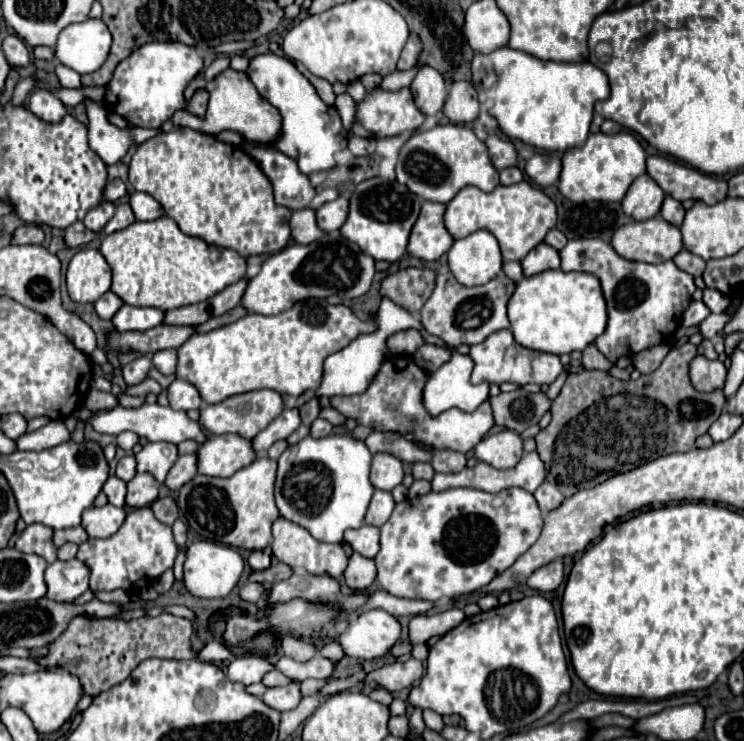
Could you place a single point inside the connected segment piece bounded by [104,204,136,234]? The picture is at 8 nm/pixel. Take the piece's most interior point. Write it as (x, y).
(124, 216)

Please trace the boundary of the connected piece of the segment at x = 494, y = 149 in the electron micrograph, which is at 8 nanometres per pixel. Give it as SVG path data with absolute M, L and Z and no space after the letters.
M488 136L488 138L486 138L486 146L488 146L488 152L490 152L492 164L494 164L498 170L516 164L516 148L514 148L514 144L512 144L508 138Z

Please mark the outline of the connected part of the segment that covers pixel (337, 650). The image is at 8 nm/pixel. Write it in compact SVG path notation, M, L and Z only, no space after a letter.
M328 642L328 644L324 644L322 650L320 650L320 654L322 654L324 658L336 662L336 664L344 658L344 652L342 652L342 648L340 648L338 642Z

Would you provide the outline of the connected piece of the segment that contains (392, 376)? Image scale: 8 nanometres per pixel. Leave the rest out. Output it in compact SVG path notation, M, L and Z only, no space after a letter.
M394 356L394 358L390 358L390 360L386 360L382 364L382 368L378 370L374 382L370 384L370 388L364 394L358 394L358 396L334 396L332 406L336 410L340 410L344 416L356 418L358 424L372 426L374 430L376 428L386 428L386 430L392 430L392 432L402 432L402 436L406 436L408 440L412 440L412 442L422 440L426 444L432 444L438 450L440 448L450 448L450 450L458 450L458 452L468 452L492 430L494 418L492 418L488 402L484 402L472 414L464 414L464 412L458 412L456 408L452 408L450 412L442 412L442 416L438 416L438 420L430 420L430 414L426 412L426 408L422 408L422 384L426 384L426 372L422 372L422 368L418 368L410 356Z

